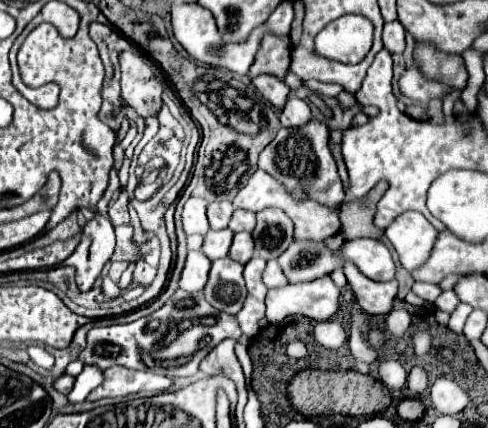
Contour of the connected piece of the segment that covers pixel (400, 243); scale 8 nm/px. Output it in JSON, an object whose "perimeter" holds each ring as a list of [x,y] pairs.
{"perimeter":[[[407,210],[387,226],[385,234],[393,244],[403,268],[413,270],[429,258],[439,232],[419,212]]]}

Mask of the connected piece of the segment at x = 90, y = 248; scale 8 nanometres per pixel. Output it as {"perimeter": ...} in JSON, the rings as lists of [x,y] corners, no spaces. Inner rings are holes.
{"perimeter":[[[96,215],[91,222],[87,222],[82,228],[82,237],[79,245],[63,263],[64,266],[75,266],[77,270],[77,286],[79,290],[91,290],[93,282],[99,278],[103,266],[109,262],[109,244],[111,244],[111,256],[115,250],[115,230],[109,219]]]}

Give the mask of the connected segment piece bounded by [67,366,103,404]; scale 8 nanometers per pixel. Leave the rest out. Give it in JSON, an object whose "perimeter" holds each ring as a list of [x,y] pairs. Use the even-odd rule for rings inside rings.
{"perimeter":[[[85,366],[83,372],[75,378],[75,384],[71,388],[71,392],[67,394],[67,400],[73,402],[73,404],[79,404],[87,398],[87,394],[97,388],[101,384],[103,376],[101,376],[101,370],[95,368],[95,366]]]}

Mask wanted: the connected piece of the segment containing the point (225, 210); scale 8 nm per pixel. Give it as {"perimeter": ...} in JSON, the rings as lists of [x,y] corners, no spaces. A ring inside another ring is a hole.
{"perimeter":[[[211,202],[207,206],[207,218],[213,230],[221,230],[229,226],[233,214],[233,204],[231,202]]]}

